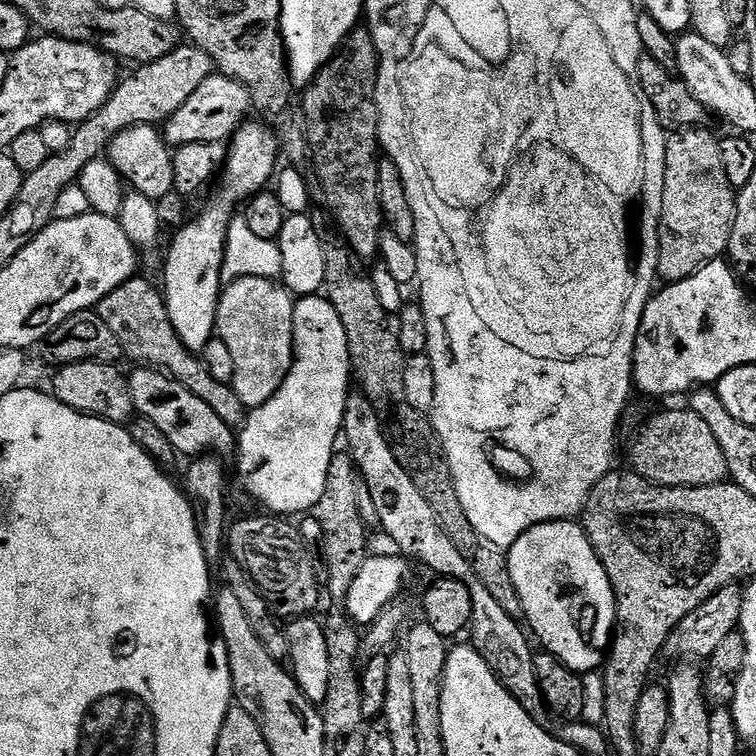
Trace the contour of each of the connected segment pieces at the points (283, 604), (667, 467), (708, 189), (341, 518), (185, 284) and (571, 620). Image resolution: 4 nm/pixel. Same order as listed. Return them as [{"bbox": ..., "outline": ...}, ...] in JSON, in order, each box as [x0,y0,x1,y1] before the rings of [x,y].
[{"bbox":[226,518,322,618],"outline":[[[268,518],[272,520],[240,520],[231,525],[226,532],[226,552],[231,559],[237,560],[253,584],[268,597],[272,611],[281,618],[310,616],[320,604],[322,584],[317,580],[312,565],[314,556],[308,551],[304,540],[300,537],[300,529],[295,523],[284,518]]]},{"bbox":[630,407,729,488],"outline":[[[687,407],[658,413],[637,434],[630,458],[631,471],[664,488],[714,486],[729,479],[726,458],[722,454],[722,446],[718,446],[718,438],[714,438],[710,426],[706,426],[706,422],[702,422],[702,418]]]},{"bbox":[655,126,737,281],"outline":[[[704,126],[682,128],[673,131],[666,146],[666,190],[662,190],[662,222],[658,226],[660,244],[655,245],[658,254],[658,276],[661,281],[685,280],[694,275],[711,260],[719,260],[727,253],[730,234],[734,234],[737,189],[730,186],[726,170],[722,167],[720,140]]]},{"bbox":[314,451,368,602],"outline":[[[337,451],[330,462],[326,490],[315,506],[314,515],[316,521],[322,526],[324,535],[322,559],[328,567],[326,592],[340,602],[347,601],[350,586],[356,581],[356,577],[361,575],[366,564],[364,551],[368,548],[368,536],[364,533],[366,518],[360,513],[361,499],[362,488],[358,483],[356,463],[352,461],[347,451]]]},{"bbox":[164,122,281,354],"outline":[[[245,122],[236,129],[228,148],[228,161],[223,161],[222,175],[215,185],[216,193],[204,204],[204,209],[193,218],[189,224],[184,224],[176,232],[176,237],[172,240],[172,245],[168,248],[168,257],[164,260],[164,304],[170,314],[170,322],[178,334],[178,338],[187,346],[189,352],[193,354],[203,353],[206,342],[210,342],[217,335],[216,331],[216,311],[219,308],[219,300],[222,291],[223,256],[224,247],[227,242],[227,230],[233,217],[237,215],[238,209],[245,202],[252,199],[258,192],[263,192],[269,187],[270,181],[277,175],[276,156],[281,155],[280,141],[277,133],[272,132],[264,124],[252,124]]]},{"bbox":[506,519,616,669],"outline":[[[575,519],[535,524],[526,530],[526,534],[522,534],[522,538],[518,538],[518,542],[514,542],[512,548],[507,549],[506,559],[510,578],[514,578],[514,586],[518,590],[518,598],[522,598],[526,624],[527,620],[529,624],[527,627],[538,644],[540,639],[539,647],[551,656],[557,656],[568,668],[599,669],[605,663],[614,635],[616,599],[610,578],[583,527]]]}]

